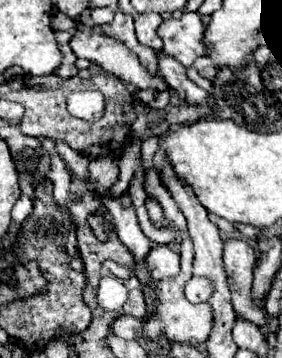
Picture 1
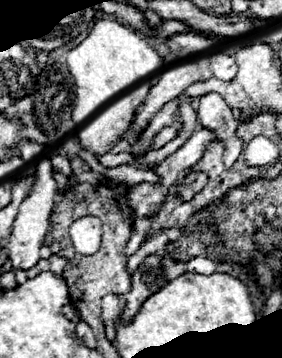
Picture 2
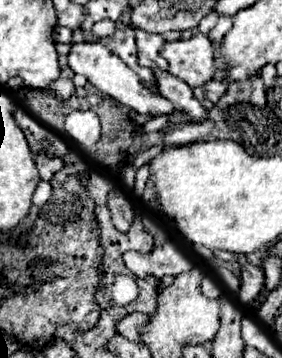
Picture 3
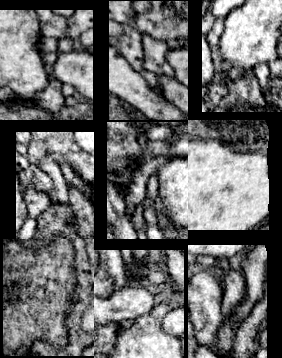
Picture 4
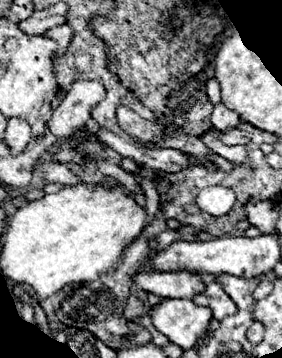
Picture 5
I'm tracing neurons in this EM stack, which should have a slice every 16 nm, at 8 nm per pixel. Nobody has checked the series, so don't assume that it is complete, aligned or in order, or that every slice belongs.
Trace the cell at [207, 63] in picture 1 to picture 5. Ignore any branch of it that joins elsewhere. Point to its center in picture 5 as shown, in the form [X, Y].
[134, 308]

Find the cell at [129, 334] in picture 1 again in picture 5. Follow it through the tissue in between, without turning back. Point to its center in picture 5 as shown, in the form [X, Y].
[62, 34]

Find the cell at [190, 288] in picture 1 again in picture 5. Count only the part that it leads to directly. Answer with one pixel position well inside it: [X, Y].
[18, 132]

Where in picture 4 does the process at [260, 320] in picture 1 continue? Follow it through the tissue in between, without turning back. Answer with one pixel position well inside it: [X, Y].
[203, 295]

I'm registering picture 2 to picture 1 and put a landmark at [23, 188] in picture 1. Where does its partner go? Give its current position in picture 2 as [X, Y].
[183, 270]

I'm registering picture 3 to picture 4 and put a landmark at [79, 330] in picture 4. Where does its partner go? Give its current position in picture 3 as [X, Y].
[111, 302]

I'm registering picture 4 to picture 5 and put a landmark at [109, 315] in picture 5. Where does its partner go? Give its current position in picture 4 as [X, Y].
[241, 100]

